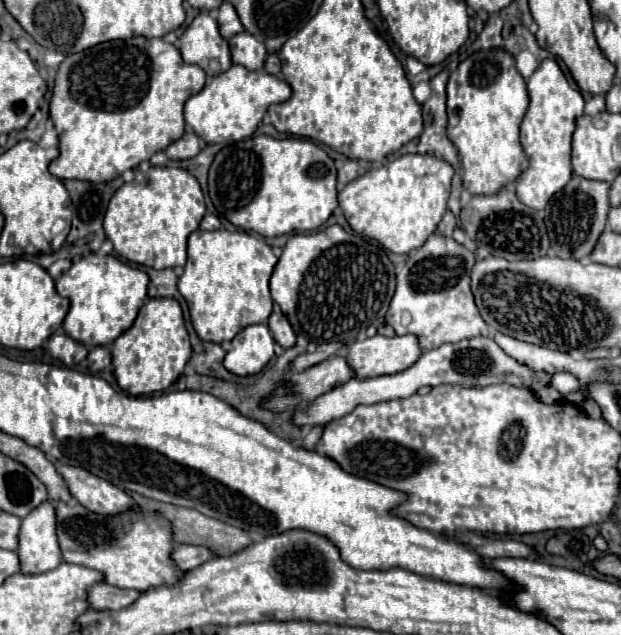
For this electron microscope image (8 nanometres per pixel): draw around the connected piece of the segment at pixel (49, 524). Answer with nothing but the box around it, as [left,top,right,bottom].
[16,500,62,574]

